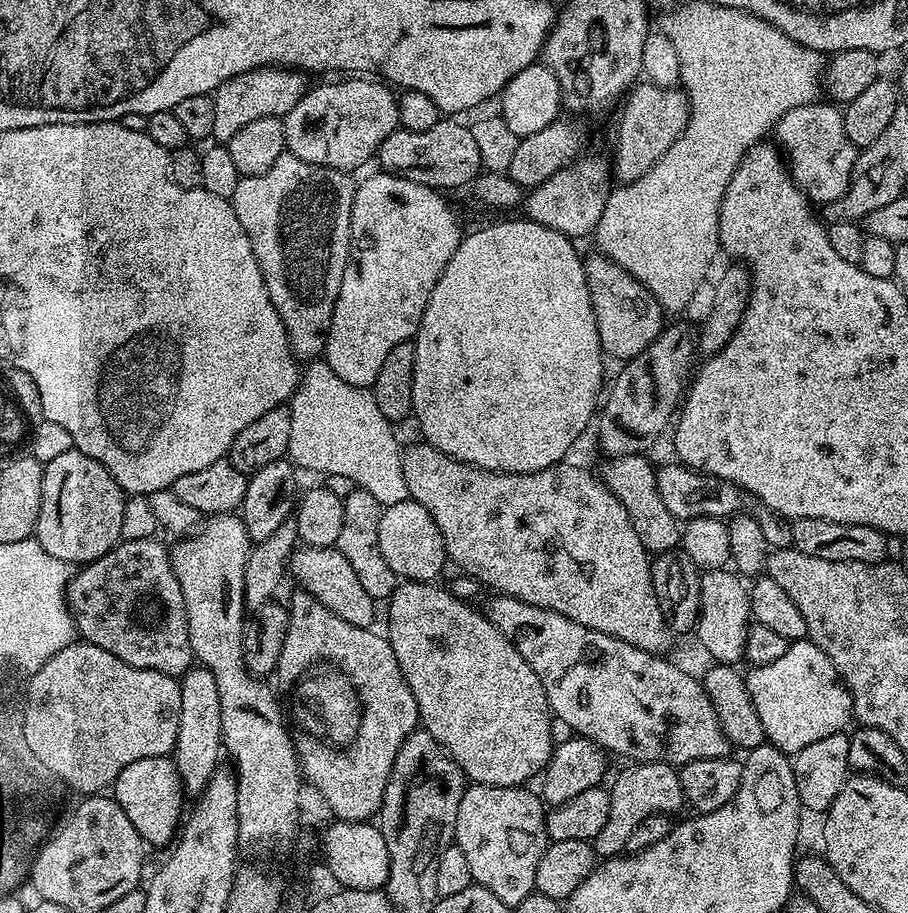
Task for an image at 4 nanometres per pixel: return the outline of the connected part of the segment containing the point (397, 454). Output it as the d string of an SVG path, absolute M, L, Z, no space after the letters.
M317 358L303 369L300 384L290 401L290 442L288 443L287 459L291 460L297 469L305 468L308 472L322 472L325 477L332 474L342 474L352 478L357 488L365 488L378 502L385 506L397 504L409 499L404 473L404 457L402 444L396 441L392 433L393 421L388 420L378 410L378 402L371 390L355 388L350 382L342 382L334 370L322 358Z

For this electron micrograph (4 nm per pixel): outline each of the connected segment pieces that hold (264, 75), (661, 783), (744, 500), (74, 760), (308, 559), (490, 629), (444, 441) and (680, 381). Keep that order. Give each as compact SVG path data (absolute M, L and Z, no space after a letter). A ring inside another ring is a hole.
M279 66L256 68L252 72L232 77L214 93L216 105L211 139L216 142L227 142L230 138L234 138L238 130L242 130L242 126L258 122L258 118L271 116L283 118L290 110L294 110L294 106L298 106L298 102L308 91L309 81L304 80L307 80L305 73Z
M632 762L616 776L616 781L610 784L610 818L606 818L606 826L591 841L592 849L597 857L611 858L621 855L630 842L630 834L638 827L642 818L650 818L654 814L676 814L685 807L684 791L680 781L679 771L671 764L646 764Z
M679 462L671 463L664 464L661 468L659 465L655 469L656 490L660 493L666 510L670 510L670 514L677 522L687 522L703 516L727 521L731 517L747 513L753 516L758 526L762 526L762 535L766 537L769 549L792 547L791 523L785 517L771 512L756 496L744 491L737 484L731 484L717 476L706 476L703 472L696 472Z
M73 642L67 644L62 650L58 650L58 654L54 654L45 664L39 665L27 677L31 683L30 703L28 704L28 723L27 723L27 739L30 747L35 754L47 761L48 768L54 770L55 773L67 780L73 793L84 792L80 794L100 794L105 791L107 786L115 785L118 774L126 767L130 766L130 762L138 762L142 758L154 758L155 756L168 756L176 746L176 727L178 726L178 718L180 717L180 707L182 706L182 698L180 697L180 680L174 676L167 676L158 670L150 670L149 668L135 668L126 662L122 662L122 658L118 658L114 654L110 654L106 650L102 650L102 646L94 646L87 642Z
M334 546L330 548L297 547L290 559L290 576L291 579L293 576L300 583L297 585L303 591L318 598L318 602L322 602L326 610L334 610L338 618L363 628L372 628L375 625L377 601L372 600L370 594L366 594L358 574L354 574L350 562L346 562L346 558L342 558L342 554Z
M404 582L397 587L387 601L388 607L388 629L386 635L390 646L394 650L394 658L398 658L398 666L402 666L402 674L414 694L414 702L418 702L418 714L422 728L434 736L434 738L444 747L445 751L452 756L454 762L461 767L472 784L489 784L490 786L506 786L514 788L527 785L531 776L539 777L543 773L544 767L548 765L548 760L552 757L554 747L550 726L552 716L548 706L548 699L542 690L542 682L530 666L526 666L526 658L518 654L518 650L512 645L511 640L507 640L488 620L483 611L475 612L471 603L459 600L454 594L449 592L447 587L436 582Z
M519 218L520 220L500 220L497 224L488 224L485 228L480 228L477 232L472 232L461 239L458 250L454 250L454 254L450 258L450 262L446 262L446 270L442 270L442 274L438 278L438 282L434 286L434 290L430 294L430 302L426 302L426 310L422 314L422 322L418 326L414 343L414 398L412 399L412 416L414 420L420 423L420 432L427 443L432 444L438 450L442 450L442 454L446 454L455 460L461 460L467 464L474 465L475 468L485 468L488 472L537 472L538 470L546 470L550 466L561 463L565 459L564 456L572 448L572 443L583 434L593 423L594 417L598 412L598 405L602 400L602 389L604 384L604 360L606 361L606 353L600 347L600 339L598 338L598 326L594 318L594 310L590 302L590 290L586 282L586 274L584 273L584 260L582 256L576 253L576 248L569 237L562 235L558 230L550 230L550 226L542 226L538 222L527 218Z
M669 323L650 347L642 350L642 354L633 356L621 367L624 369L617 374L612 389L610 384L603 397L598 423L595 425L605 457L647 453L647 448L664 431L669 431L685 395L686 381L694 368L692 355L697 355L697 352L697 329L688 324Z

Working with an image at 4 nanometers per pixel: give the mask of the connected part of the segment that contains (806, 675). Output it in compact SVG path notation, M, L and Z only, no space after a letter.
M810 639L791 641L782 658L770 666L752 668L746 679L767 743L783 752L806 750L806 746L821 738L844 732L848 720L850 724L853 719L852 693L842 682L834 662Z

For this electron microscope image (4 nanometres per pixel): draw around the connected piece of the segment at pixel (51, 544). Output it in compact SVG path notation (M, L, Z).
M75 450L62 454L44 465L42 506L34 539L46 554L62 558L67 564L83 566L94 562L121 543L125 499L124 489L102 462Z

